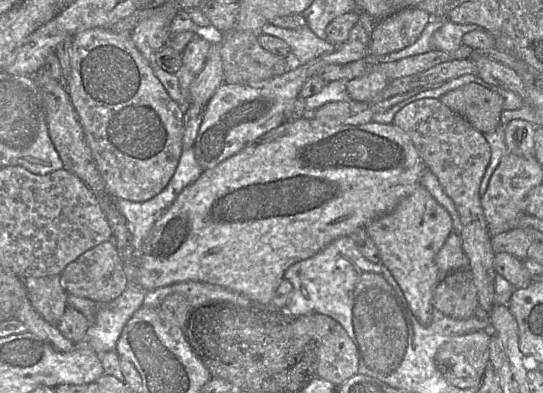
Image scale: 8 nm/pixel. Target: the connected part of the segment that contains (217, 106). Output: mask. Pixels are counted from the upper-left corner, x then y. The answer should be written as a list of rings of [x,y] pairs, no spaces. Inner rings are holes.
[[[346,41],[335,45],[331,53],[323,54],[304,64],[295,63],[282,75],[247,85],[223,83],[206,105],[205,115],[193,145],[197,162],[203,170],[213,168],[249,143],[278,128],[285,122],[287,109],[300,97],[304,83],[321,68],[347,64],[367,55],[370,55],[369,45]]]

